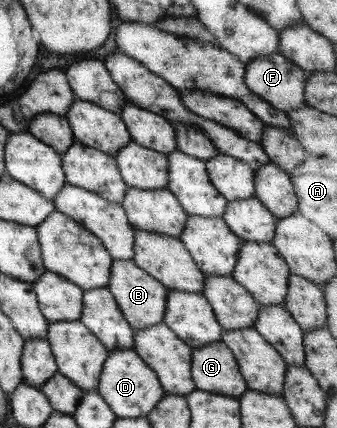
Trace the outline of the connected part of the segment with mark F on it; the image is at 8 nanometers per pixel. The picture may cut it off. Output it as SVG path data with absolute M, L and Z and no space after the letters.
M279 52L268 56L257 56L246 63L243 81L244 86L252 94L260 96L264 102L267 102L276 110L283 111L285 114L306 105L304 98L306 74L301 72L293 62L284 58Z

